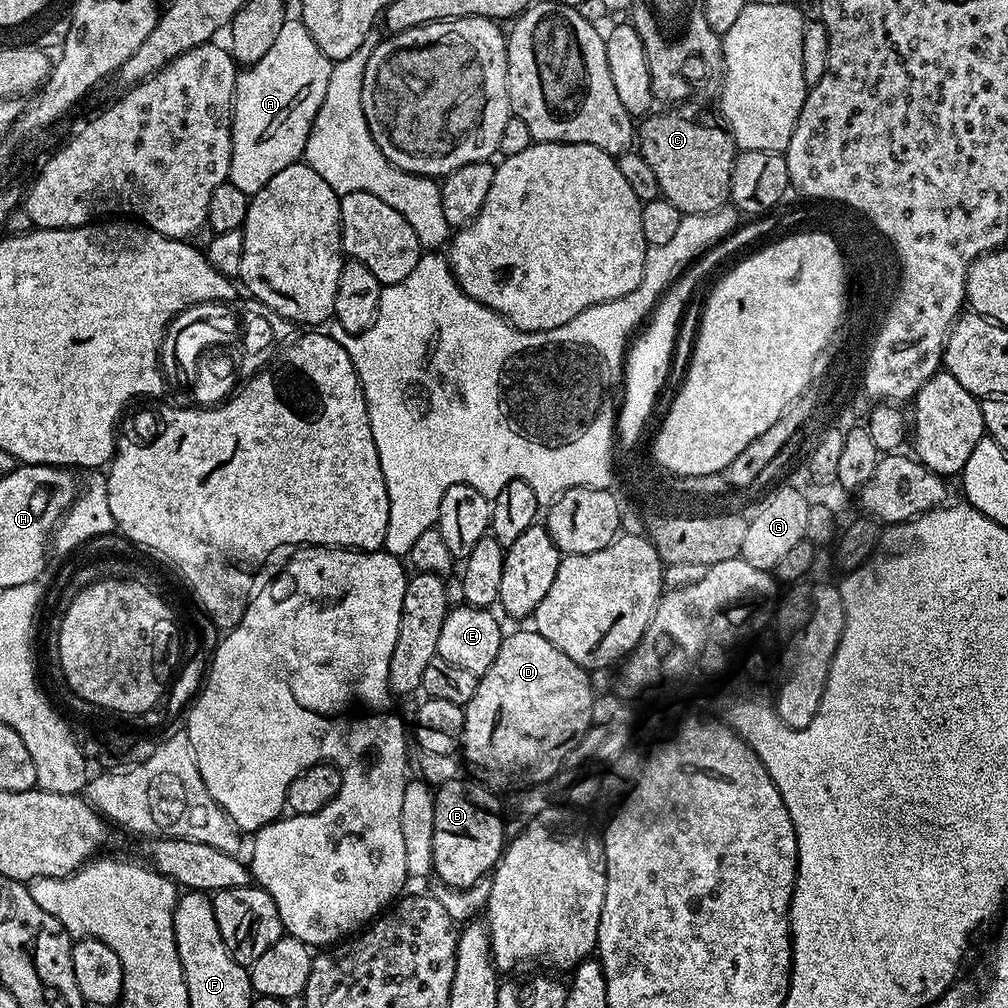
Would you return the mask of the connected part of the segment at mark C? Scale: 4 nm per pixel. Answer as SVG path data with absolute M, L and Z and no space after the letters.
M672 106L664 110L668 112L657 111L649 115L641 123L645 124L638 128L638 150L654 172L654 178L658 178L661 197L669 200L680 213L717 212L729 203L730 174L734 170L738 151L736 141L723 123L715 124L702 109L688 107L692 106Z

